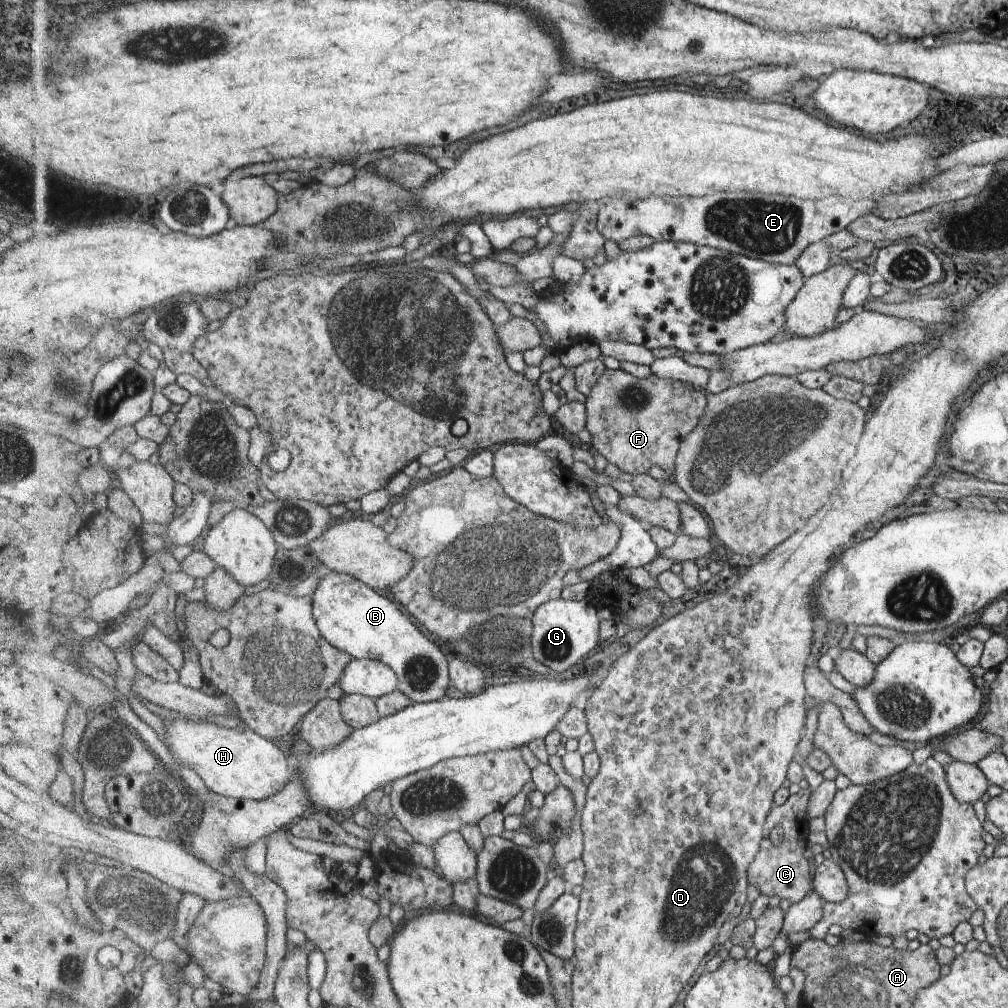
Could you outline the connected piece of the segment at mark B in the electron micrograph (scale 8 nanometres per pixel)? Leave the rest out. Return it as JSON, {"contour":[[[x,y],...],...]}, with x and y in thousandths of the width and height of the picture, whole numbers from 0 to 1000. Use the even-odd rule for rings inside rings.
{"contour":[[[319,563],[319,573],[313,586],[310,589],[312,594],[312,612],[318,629],[337,646],[342,646],[352,654],[376,654],[384,658],[396,672],[395,684],[403,688],[412,697],[425,697],[436,694],[443,688],[447,681],[446,659],[443,651],[436,639],[432,639],[410,620],[408,612],[404,611],[393,597],[388,593],[376,589],[358,574],[340,566],[330,566],[328,563]]]}

